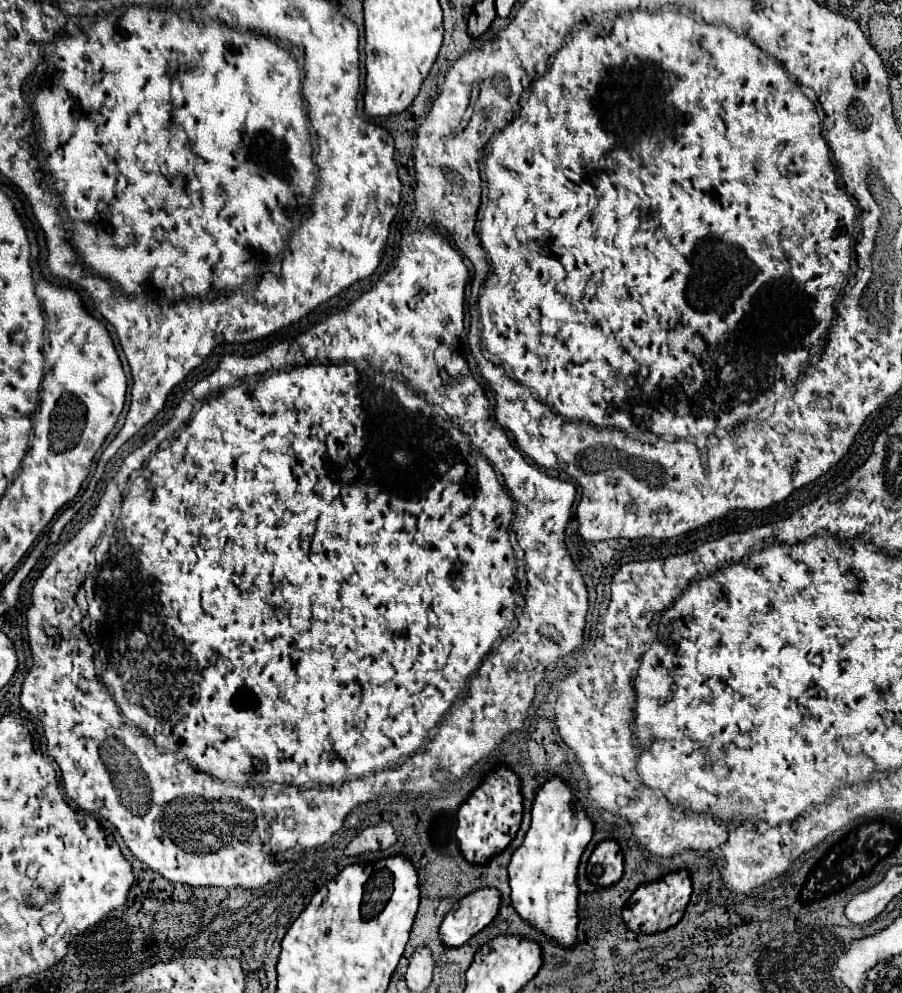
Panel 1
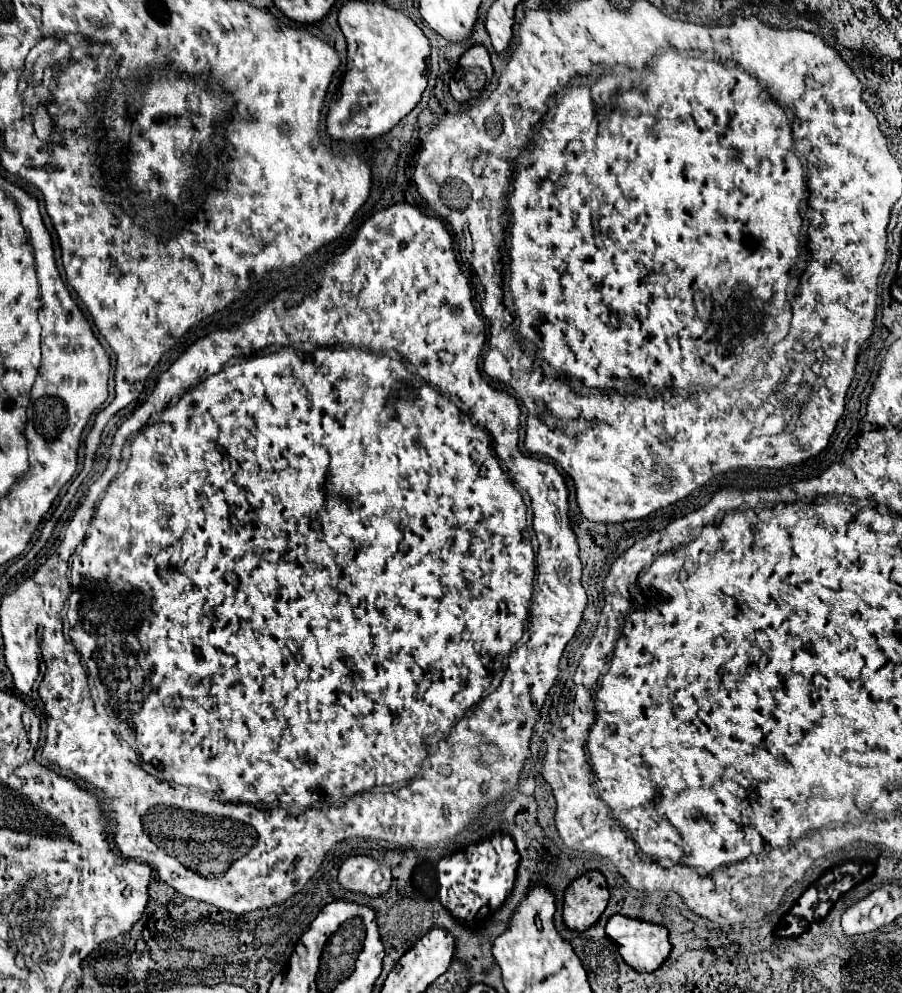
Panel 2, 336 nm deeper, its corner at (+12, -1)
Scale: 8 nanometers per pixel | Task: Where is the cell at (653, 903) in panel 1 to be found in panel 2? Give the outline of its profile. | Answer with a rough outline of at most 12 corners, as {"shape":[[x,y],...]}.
{"shape":[[612,915],[606,935],[636,971],[670,953],[668,929]]}

